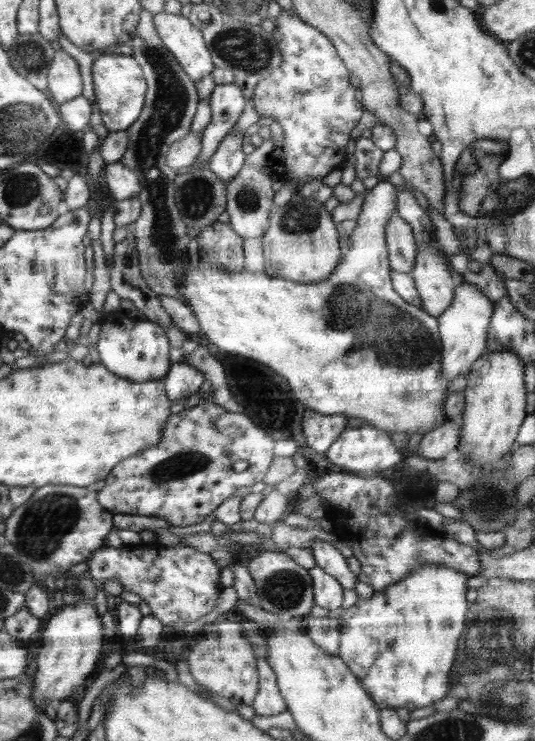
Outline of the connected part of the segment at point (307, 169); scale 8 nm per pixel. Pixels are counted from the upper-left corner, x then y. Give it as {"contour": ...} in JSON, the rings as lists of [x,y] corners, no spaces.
{"contour":[[[295,10],[281,11],[275,22],[276,28],[272,33],[280,49],[282,62],[266,80],[256,85],[251,98],[259,116],[274,116],[283,128],[284,140],[274,142],[275,148],[267,162],[267,169],[276,179],[294,183],[294,194],[299,194],[301,187],[310,179],[322,180],[346,163],[350,132],[364,116],[365,109],[360,89],[350,83],[350,72],[326,35],[302,21]]]}

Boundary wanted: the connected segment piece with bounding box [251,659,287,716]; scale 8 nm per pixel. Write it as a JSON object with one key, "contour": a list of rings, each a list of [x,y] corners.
{"contour":[[[256,659],[256,665],[259,688],[254,701],[251,703],[256,715],[272,716],[284,712],[287,707],[278,689],[276,674],[264,659]]]}

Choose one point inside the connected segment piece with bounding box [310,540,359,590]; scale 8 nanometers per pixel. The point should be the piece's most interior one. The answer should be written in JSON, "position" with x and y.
{"position":[326,556]}

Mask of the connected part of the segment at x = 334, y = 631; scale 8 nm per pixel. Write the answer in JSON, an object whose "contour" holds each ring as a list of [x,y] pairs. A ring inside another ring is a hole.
{"contour":[[[310,614],[303,620],[308,637],[326,653],[339,656],[339,620],[329,617],[312,618]]]}

